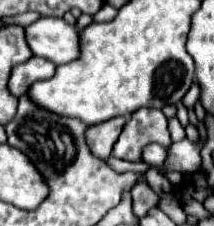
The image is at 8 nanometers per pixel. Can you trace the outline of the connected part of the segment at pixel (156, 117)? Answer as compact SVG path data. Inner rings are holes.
M142 108L142 110L136 110L130 116L130 120L124 124L124 130L116 140L112 154L128 162L140 162L142 148L150 142L160 142L166 148L170 146L172 140L168 132L168 122L162 110Z

